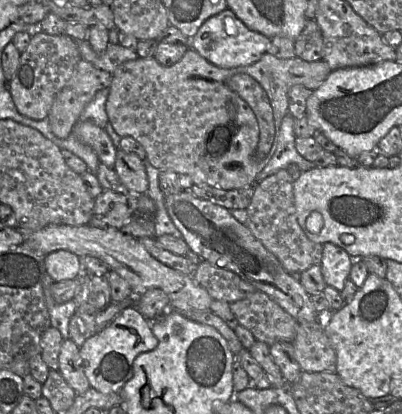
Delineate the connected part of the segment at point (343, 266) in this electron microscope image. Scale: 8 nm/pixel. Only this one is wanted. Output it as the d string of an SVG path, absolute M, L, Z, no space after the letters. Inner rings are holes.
M332 243L323 244L320 267L327 286L341 292L353 264L352 258L344 249Z

